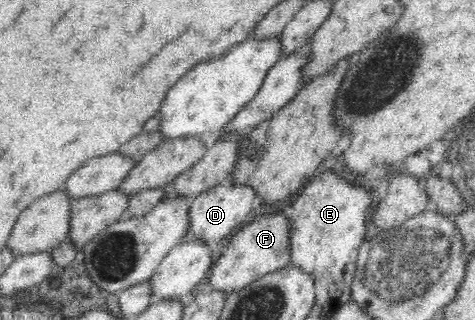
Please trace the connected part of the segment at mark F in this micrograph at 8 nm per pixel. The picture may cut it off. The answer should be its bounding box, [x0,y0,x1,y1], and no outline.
[208,212,289,294]

